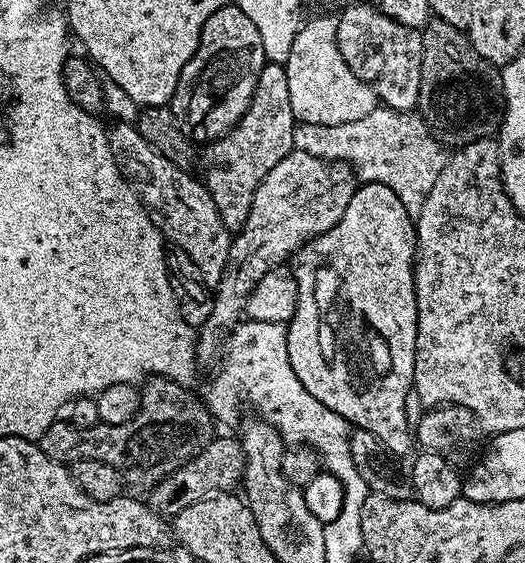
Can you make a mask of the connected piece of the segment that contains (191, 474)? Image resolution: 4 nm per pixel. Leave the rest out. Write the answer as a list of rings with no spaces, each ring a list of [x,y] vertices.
[[[215,437],[201,453],[192,457],[192,461],[188,461],[180,469],[176,469],[171,475],[164,477],[149,488],[150,508],[157,515],[163,517],[176,516],[196,501],[204,501],[214,495],[233,492],[241,484],[245,468],[246,458],[241,442],[237,438],[221,439],[221,437]]]

